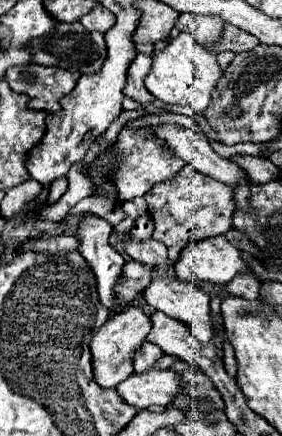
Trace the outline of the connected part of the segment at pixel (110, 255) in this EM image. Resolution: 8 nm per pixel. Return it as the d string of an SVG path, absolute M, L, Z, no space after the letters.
M94 214L82 218L78 226L80 254L90 264L96 282L100 302L108 308L108 318L116 314L116 284L122 280L122 268L126 260L108 244L108 236L112 232L112 224Z

